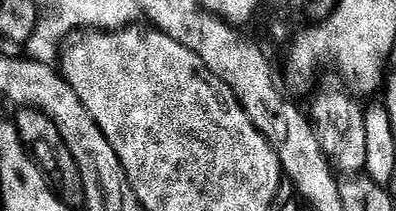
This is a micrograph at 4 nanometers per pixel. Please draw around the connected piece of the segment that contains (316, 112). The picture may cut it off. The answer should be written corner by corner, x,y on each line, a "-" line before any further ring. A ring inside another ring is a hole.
332,77
320,79
321,91
314,96
313,107
307,110
309,121
313,123
315,136
319,136
319,148
323,148
334,171
345,176
357,176
367,164
367,135
363,120
365,106
358,95
347,89
340,77

